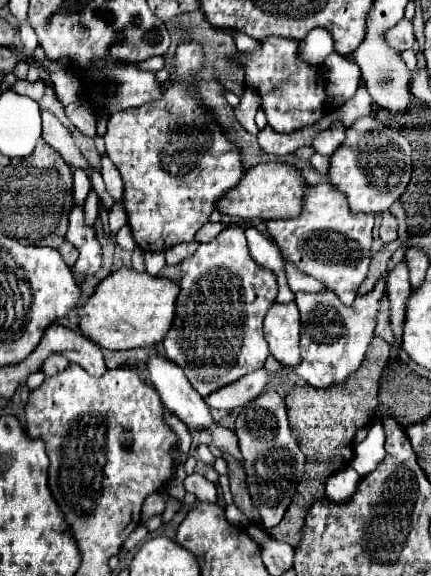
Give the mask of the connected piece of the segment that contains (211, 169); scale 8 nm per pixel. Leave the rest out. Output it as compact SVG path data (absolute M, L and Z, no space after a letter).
M182 41L174 59L176 67L172 71L172 83L166 85L166 97L138 109L128 109L126 113L114 113L114 117L108 119L104 135L106 153L122 175L128 225L138 247L148 247L144 251L166 251L178 243L194 241L196 231L208 223L216 197L238 185L244 175L238 147L214 125L212 115L196 101L194 85L186 81L202 69L202 61L202 47L194 41Z

